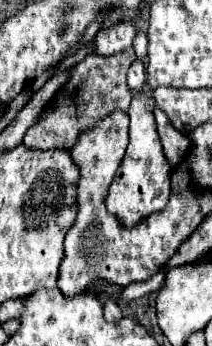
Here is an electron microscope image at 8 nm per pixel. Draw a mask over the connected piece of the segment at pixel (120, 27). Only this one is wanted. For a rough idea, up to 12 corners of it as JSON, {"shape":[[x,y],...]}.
{"shape":[[130,21],[104,29],[94,39],[96,55],[132,47],[136,27]]}

